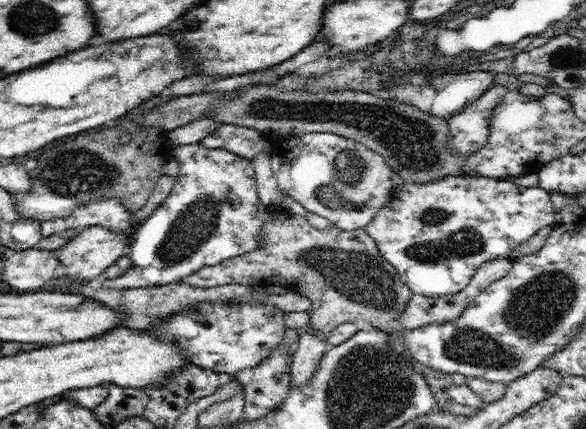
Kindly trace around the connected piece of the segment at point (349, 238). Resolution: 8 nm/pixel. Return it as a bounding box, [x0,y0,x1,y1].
[181,204,413,337]

